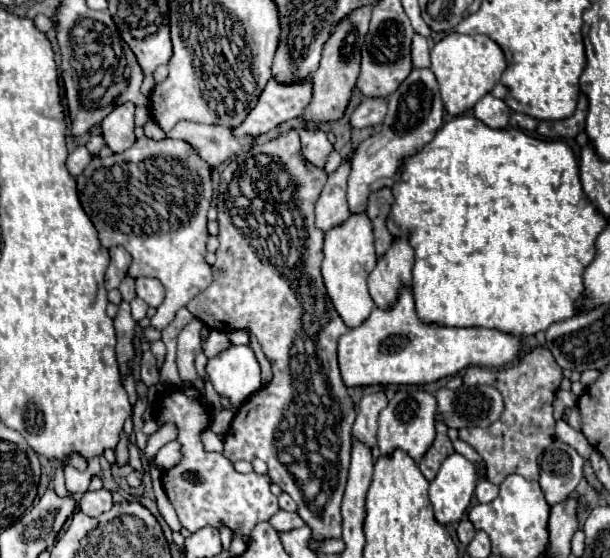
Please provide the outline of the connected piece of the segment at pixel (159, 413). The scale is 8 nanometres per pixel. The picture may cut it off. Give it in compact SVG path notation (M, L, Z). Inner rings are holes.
M180 389L168 391L162 393L162 399L158 397L154 409L158 425L174 423L178 427L176 441L180 443L182 459L172 469L166 469L162 473L162 485L184 529L194 533L204 525L218 527L218 523L224 521L232 531L240 531L244 539L248 539L256 523L268 521L280 509L276 495L272 495L270 491L272 481L268 475L258 475L254 471L242 475L222 453L208 453L202 447L202 433L204 429L208 429L212 415L210 407L202 399L188 397Z

